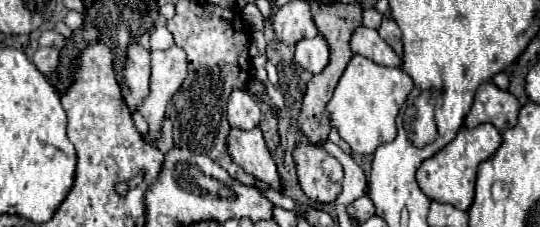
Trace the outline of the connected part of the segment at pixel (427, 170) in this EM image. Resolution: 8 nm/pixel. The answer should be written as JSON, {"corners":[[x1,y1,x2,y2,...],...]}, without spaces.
{"corners":[[478,124,476,128,460,128,456,138,448,142,440,152,426,158,416,172,418,184,422,192,434,202,446,202,460,210,468,210,474,200,474,184,476,184,476,170,478,164,490,158,498,146,502,144,502,134,492,124]]}

